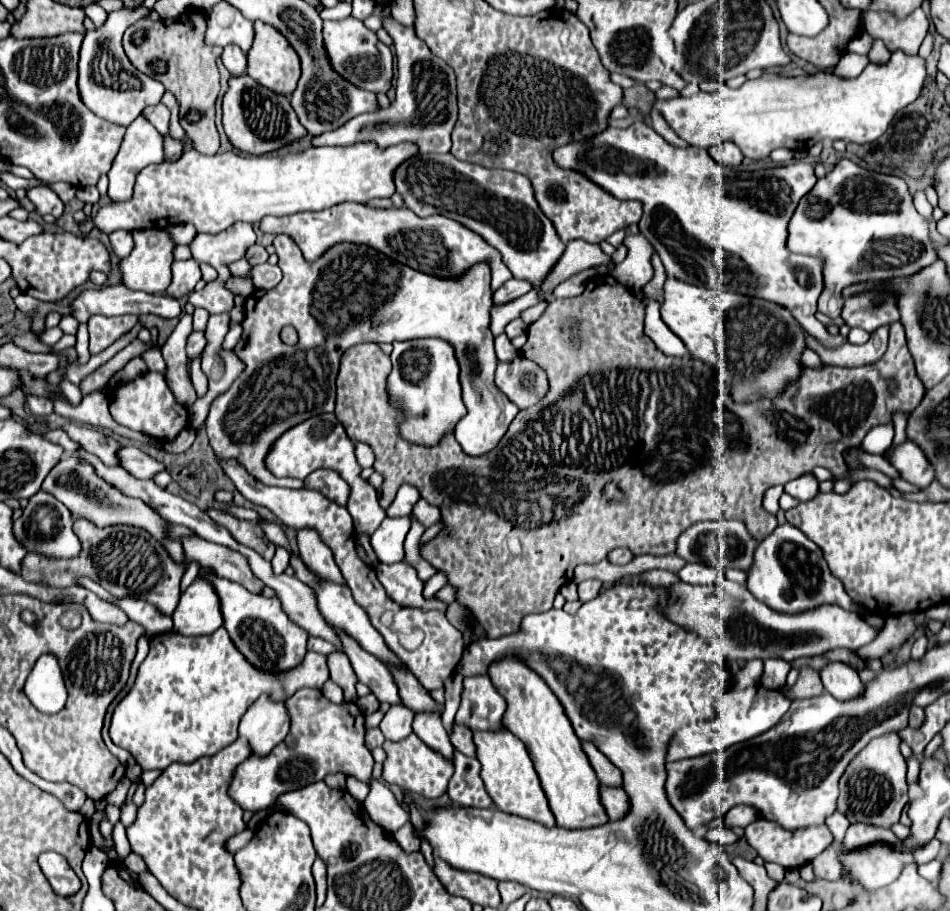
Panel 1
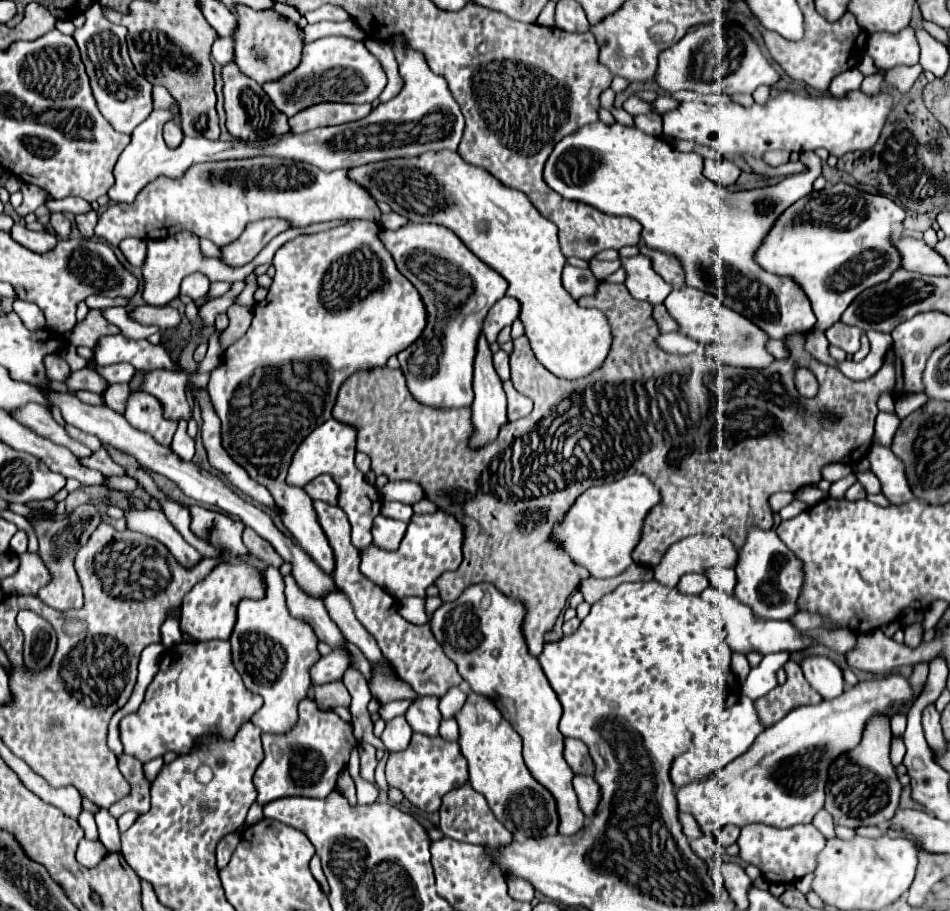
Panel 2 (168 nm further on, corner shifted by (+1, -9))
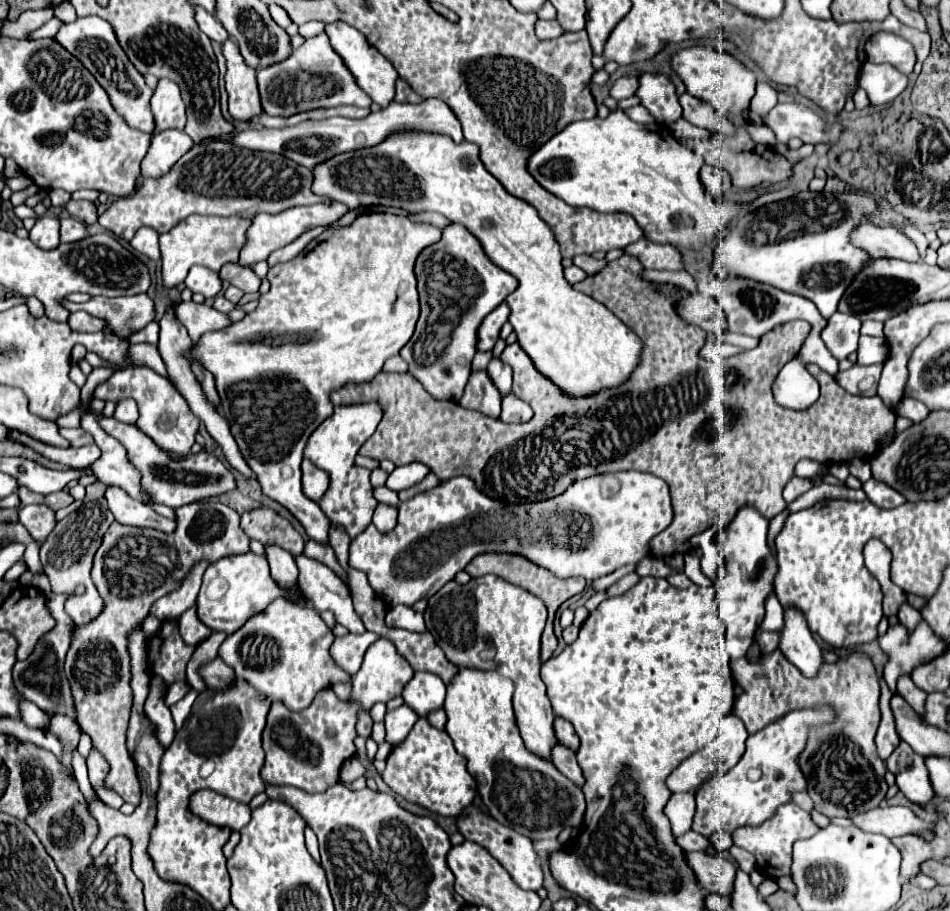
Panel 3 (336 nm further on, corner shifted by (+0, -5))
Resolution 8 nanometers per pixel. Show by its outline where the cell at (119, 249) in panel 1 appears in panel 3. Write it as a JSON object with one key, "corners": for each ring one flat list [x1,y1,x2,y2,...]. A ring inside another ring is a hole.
{"corners":[[141,227,131,239,131,247,139,253,145,253,149,259,159,261,159,233,151,227]]}

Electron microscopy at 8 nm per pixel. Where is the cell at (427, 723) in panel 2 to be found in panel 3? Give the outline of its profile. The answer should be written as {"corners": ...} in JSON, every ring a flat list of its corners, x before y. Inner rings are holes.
{"corners":[[417,671,413,679,403,689,405,703,419,713,419,717,425,717,429,711,435,711,443,707,445,701,445,683,441,677,435,677,433,673]]}

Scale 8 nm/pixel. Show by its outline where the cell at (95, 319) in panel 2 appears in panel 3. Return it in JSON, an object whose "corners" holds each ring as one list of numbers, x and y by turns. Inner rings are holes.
{"corners":[[77,311,77,313,71,313,69,319,67,319,69,327,75,329,75,331,81,331,81,333,95,333,95,331,101,331,103,329,103,321,97,319,97,317,91,317,89,313,85,311]]}

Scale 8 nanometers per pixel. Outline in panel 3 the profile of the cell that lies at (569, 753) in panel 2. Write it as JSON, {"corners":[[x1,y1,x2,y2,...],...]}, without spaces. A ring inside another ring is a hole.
{"corners":[[555,715,553,729,555,729,555,737,559,739,559,743,563,743,563,745,567,745,569,749,577,751,577,747,579,747,579,737,577,737,573,725,571,725,567,719]]}

